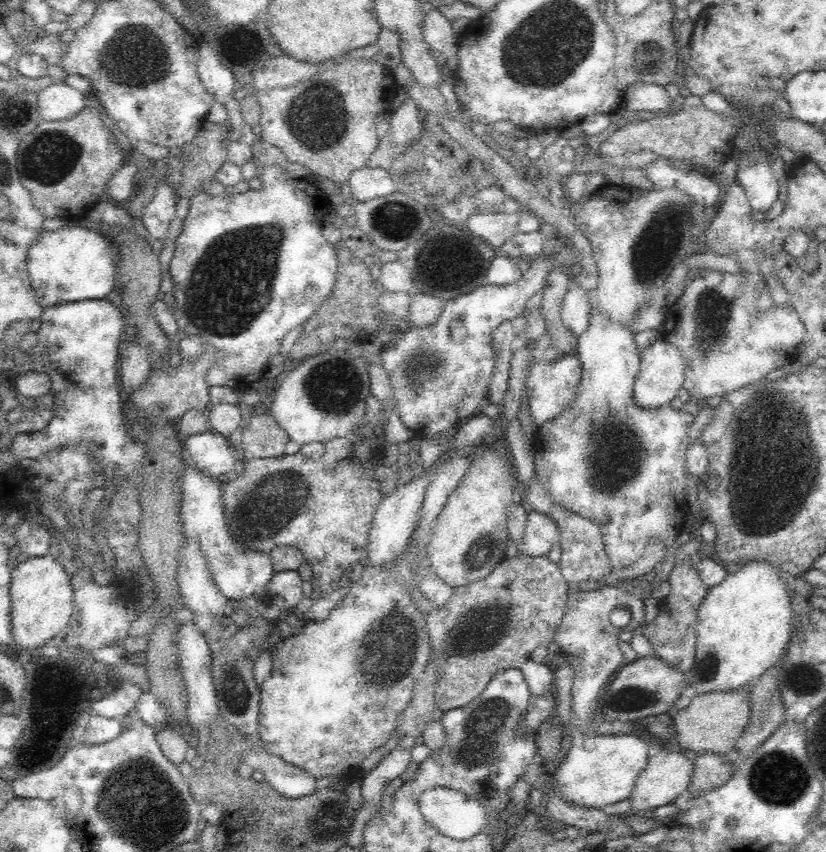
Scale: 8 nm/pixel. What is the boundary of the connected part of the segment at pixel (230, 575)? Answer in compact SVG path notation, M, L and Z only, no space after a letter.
M187 465L182 476L181 495L182 506L180 519L182 519L184 536L192 536L200 539L200 549L206 555L212 578L216 581L216 586L223 592L223 595L230 600L244 600L250 596L258 596L260 592L264 592L264 588L270 584L272 576L275 573L272 560L269 554L257 552L243 548L228 532L223 513L223 496L220 490L221 482L212 478L208 474L204 474L196 470L192 466Z

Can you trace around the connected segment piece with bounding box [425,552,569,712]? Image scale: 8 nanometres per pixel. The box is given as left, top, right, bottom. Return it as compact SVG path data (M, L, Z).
M520 552L514 558L505 558L482 580L453 588L448 602L440 608L434 607L426 616L431 662L438 679L436 707L446 712L466 706L484 692L498 672L508 668L520 669L538 646L553 648L556 630L567 611L568 597L568 581L564 579L558 563L554 564L547 556L531 557Z

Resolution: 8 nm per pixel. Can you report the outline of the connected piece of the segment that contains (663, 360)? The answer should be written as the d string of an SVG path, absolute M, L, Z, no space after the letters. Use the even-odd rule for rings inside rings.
M659 337L657 342L648 346L641 353L641 363L633 384L633 399L644 410L661 409L676 398L678 390L683 388L685 364L680 350L672 347Z

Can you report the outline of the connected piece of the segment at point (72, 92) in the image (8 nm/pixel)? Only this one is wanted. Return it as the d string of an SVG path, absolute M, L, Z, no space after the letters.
M56 80L55 84L40 90L37 96L39 118L46 122L68 120L86 107L84 94L68 86L64 80Z

